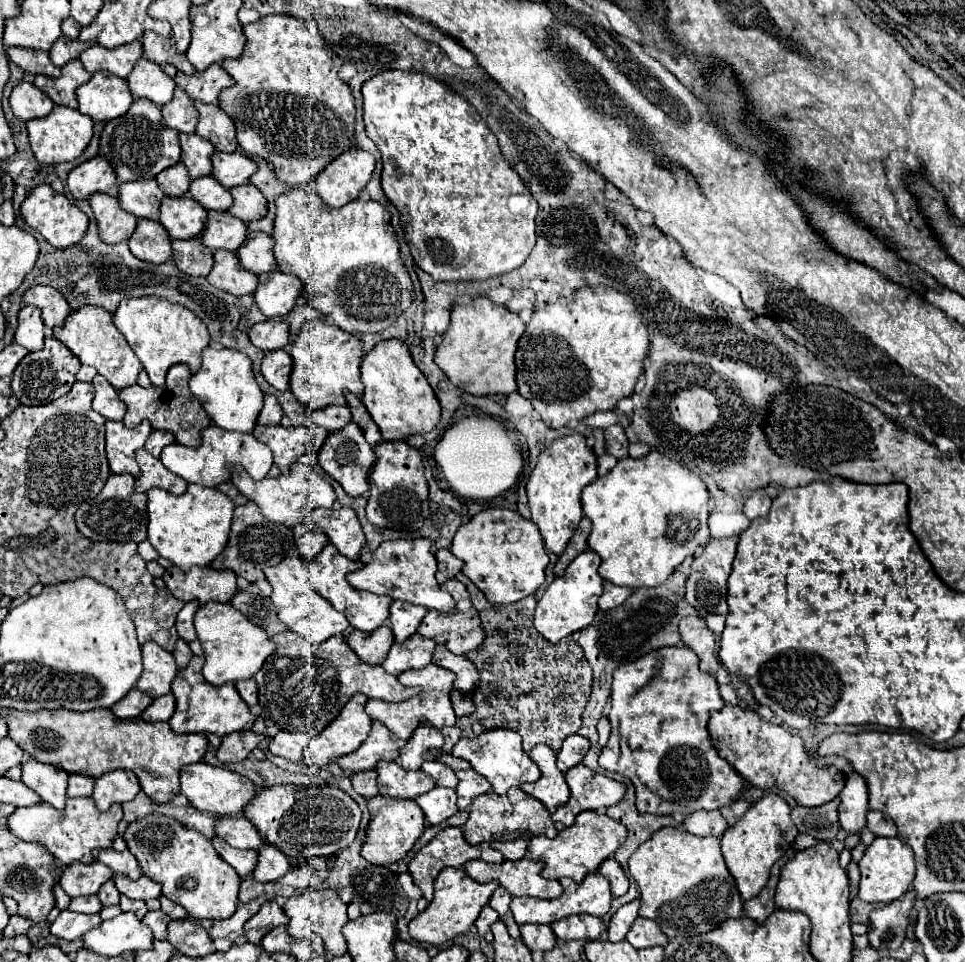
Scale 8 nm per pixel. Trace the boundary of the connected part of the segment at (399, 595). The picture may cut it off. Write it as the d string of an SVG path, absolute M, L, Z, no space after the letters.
M427 537L395 539L395 541L383 541L375 549L371 561L363 569L349 573L347 581L355 589L363 589L377 595L389 595L391 599L409 601L409 603L423 605L427 609L449 613L455 609L455 599L449 593L441 591L435 579L435 571L437 571L437 559L431 551L431 541Z

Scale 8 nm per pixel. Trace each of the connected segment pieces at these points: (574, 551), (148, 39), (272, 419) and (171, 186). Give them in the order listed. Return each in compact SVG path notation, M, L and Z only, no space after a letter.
M583 517L581 523L579 523L579 527L577 527L577 531L573 533L573 537L571 537L567 549L559 555L559 561L557 561L555 569L553 569L555 575L563 575L565 569L567 569L567 565L569 565L579 553L583 553L583 551L587 549L587 537L589 537L589 533L591 533L591 521L589 521L587 517Z
M145 31L145 35L141 37L141 43L143 43L143 55L149 61L159 63L159 65L171 63L171 65L175 65L179 71L183 71L187 75L195 71L195 67L187 61L187 57L177 51L171 37L161 37L155 31Z
M267 395L265 397L265 405L263 405L261 413L259 413L257 423L259 425L279 425L281 417L283 417L283 411L281 411L277 399L273 395Z
M177 163L173 167L167 167L165 171L161 171L157 177L157 183L161 187L161 191L165 195L171 195L171 197L181 197L187 193L187 187L191 183L189 179L189 173L185 171L183 163Z

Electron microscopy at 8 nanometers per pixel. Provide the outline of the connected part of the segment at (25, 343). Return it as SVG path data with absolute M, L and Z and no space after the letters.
M25 305L19 311L19 325L15 331L15 341L27 351L37 351L43 347L43 339L45 339L45 325L43 325L39 309L33 305Z

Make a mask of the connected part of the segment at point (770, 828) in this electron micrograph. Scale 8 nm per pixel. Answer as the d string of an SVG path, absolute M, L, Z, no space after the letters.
M769 793L757 801L749 811L725 831L721 837L721 853L725 857L729 873L735 877L737 889L743 901L749 901L761 893L771 875L771 865L785 855L797 837L797 827L789 817L789 805L783 797Z

